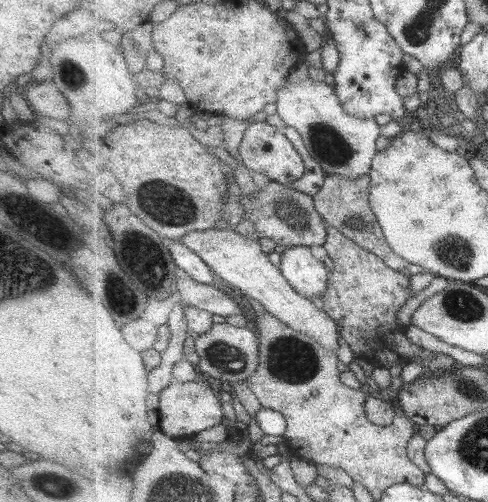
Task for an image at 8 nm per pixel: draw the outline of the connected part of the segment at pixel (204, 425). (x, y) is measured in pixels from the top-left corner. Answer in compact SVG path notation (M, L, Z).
M197 380L187 383L174 381L165 390L162 390L159 396L161 396L160 428L163 433L175 440L192 438L199 432L220 425L225 418L222 404L224 396L217 393L217 390L211 388L205 381Z

